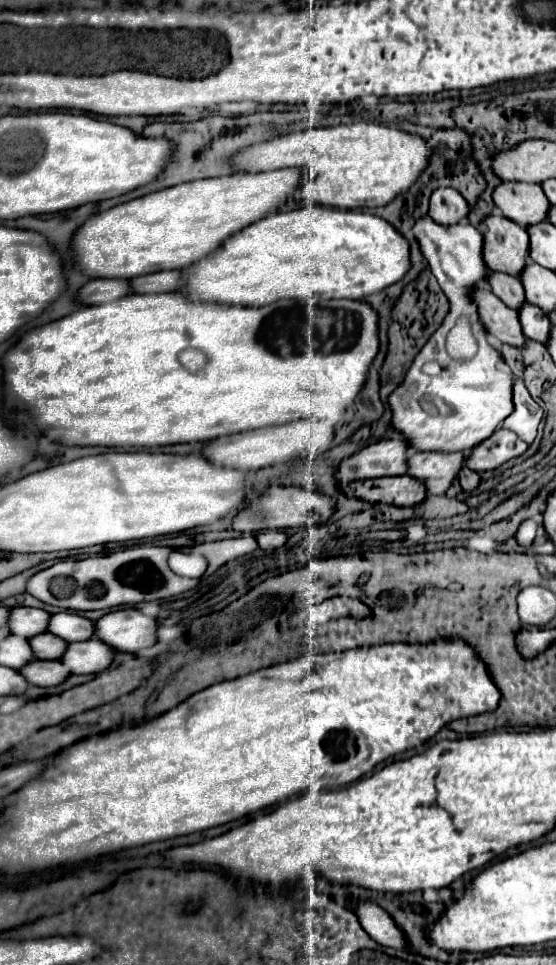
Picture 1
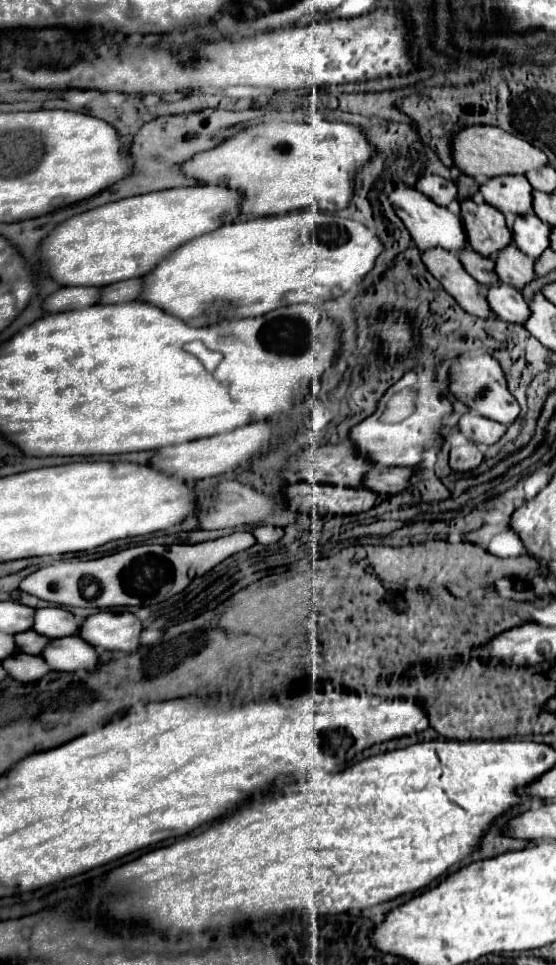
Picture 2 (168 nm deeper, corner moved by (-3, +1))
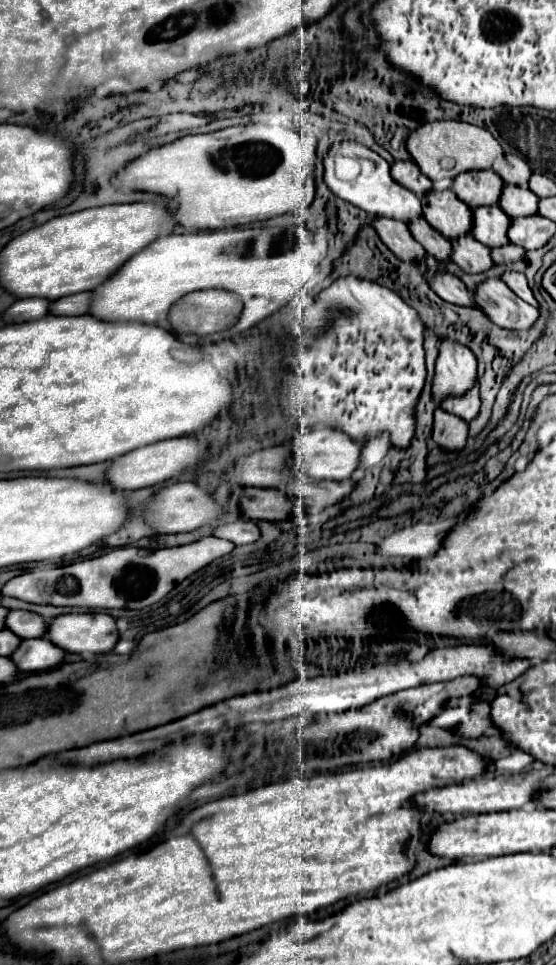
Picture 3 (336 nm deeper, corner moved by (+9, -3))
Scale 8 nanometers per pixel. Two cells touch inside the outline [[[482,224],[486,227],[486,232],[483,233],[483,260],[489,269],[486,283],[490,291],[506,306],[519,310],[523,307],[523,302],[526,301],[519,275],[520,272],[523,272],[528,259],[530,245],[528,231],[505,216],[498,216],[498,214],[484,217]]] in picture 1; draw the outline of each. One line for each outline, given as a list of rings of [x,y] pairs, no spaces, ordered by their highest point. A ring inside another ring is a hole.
[[[498,214],[484,217],[483,260],[489,270],[519,277],[526,266],[529,237],[524,229],[512,220]]]
[[[489,270],[486,283],[490,291],[509,308],[519,310],[523,307],[523,302],[526,301],[526,297],[523,284],[521,284],[519,277]]]

